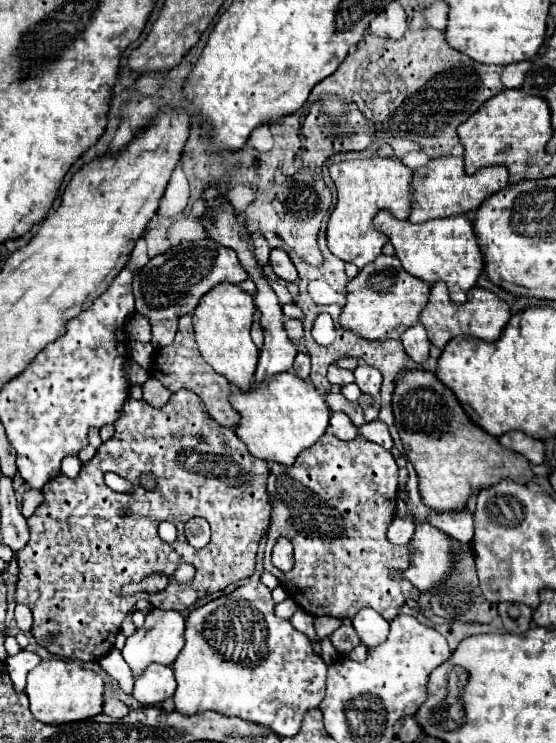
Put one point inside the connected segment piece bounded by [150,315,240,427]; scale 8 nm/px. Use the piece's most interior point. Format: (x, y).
(180, 366)

